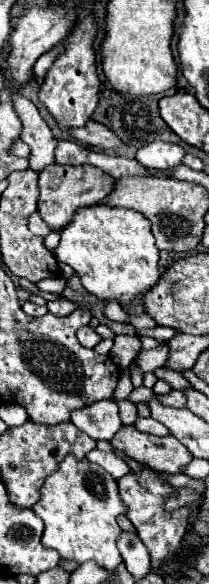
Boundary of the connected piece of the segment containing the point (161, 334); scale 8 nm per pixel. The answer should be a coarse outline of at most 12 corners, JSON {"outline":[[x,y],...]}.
{"outline":[[155,326],[151,330],[137,330],[139,336],[155,340],[169,340],[177,334],[175,328]]}

